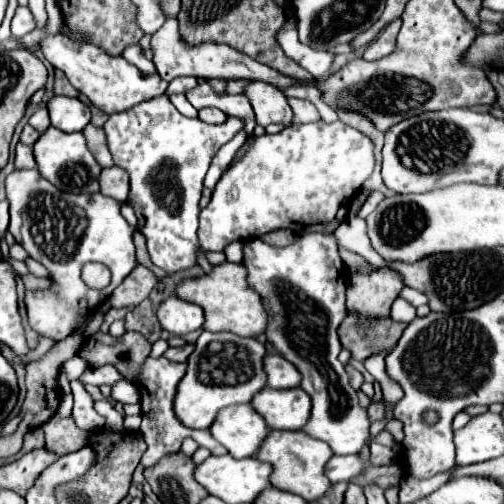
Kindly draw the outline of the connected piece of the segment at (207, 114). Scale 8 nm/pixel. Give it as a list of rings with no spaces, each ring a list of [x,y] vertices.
[[[207,107],[198,111],[198,118],[209,124],[221,124],[227,115],[216,107]]]

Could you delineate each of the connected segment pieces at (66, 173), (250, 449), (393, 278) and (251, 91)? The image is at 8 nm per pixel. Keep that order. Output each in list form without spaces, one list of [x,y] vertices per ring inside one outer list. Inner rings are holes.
[[[50,126],[44,134],[40,134],[40,138],[32,150],[34,150],[34,158],[36,158],[40,174],[56,188],[60,188],[64,192],[72,192],[72,194],[96,194],[96,192],[100,192],[98,178],[100,178],[102,166],[96,162],[92,152],[88,150],[88,144],[86,144],[86,138],[82,132],[66,134],[58,128]]]
[[[238,404],[218,412],[210,432],[234,458],[252,458],[258,454],[270,428],[250,404]]]
[[[380,268],[372,274],[354,274],[346,292],[346,306],[362,316],[388,316],[392,302],[404,288],[398,272]]]
[[[252,82],[244,94],[250,98],[254,114],[256,114],[256,124],[268,126],[268,124],[282,124],[290,126],[292,124],[292,108],[286,100],[286,96],[276,88],[266,82]]]

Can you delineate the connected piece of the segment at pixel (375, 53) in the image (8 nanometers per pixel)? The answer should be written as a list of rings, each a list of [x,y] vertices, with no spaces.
[[[400,18],[394,20],[394,22],[390,22],[390,24],[376,36],[376,40],[370,42],[370,46],[364,50],[362,58],[364,58],[364,60],[378,60],[378,58],[382,58],[382,56],[394,52],[394,40],[396,40],[396,34],[400,32],[400,24],[402,24]]]

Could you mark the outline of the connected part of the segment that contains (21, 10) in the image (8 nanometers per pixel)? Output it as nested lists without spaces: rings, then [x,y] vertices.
[[[18,6],[16,14],[12,18],[12,36],[14,38],[22,38],[24,34],[34,30],[34,18],[28,6]]]

